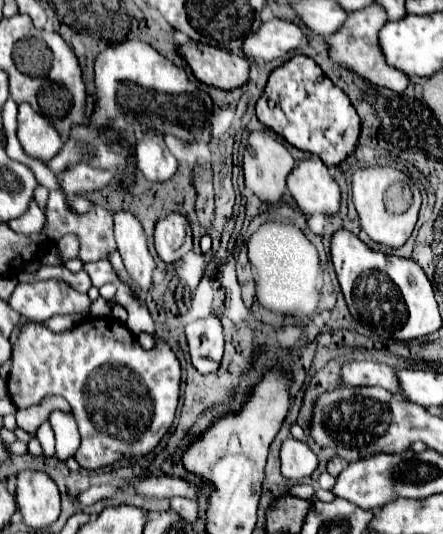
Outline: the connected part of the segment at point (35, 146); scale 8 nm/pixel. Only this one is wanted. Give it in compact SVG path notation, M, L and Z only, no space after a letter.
M29 104L19 106L17 138L25 154L39 162L49 162L63 148L63 140L59 138L55 128Z

